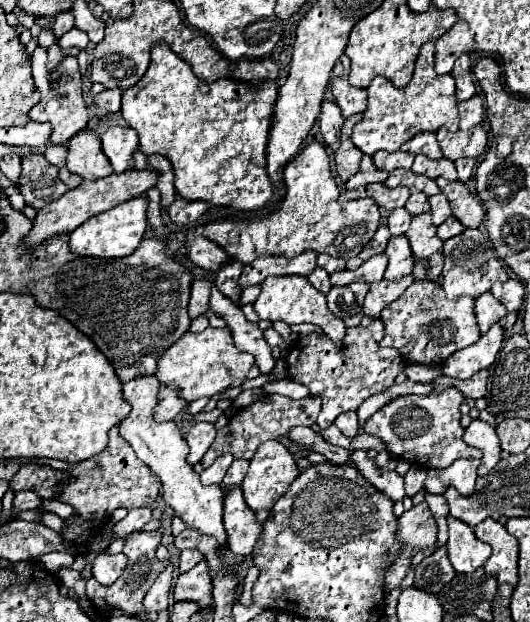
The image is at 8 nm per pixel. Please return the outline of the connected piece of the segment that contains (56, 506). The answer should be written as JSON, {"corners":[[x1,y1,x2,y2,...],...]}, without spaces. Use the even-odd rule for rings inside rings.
{"corners":[[56,499,43,501,39,510,42,512,53,512,62,519,69,518,74,513,74,509,70,505,62,503]]}

